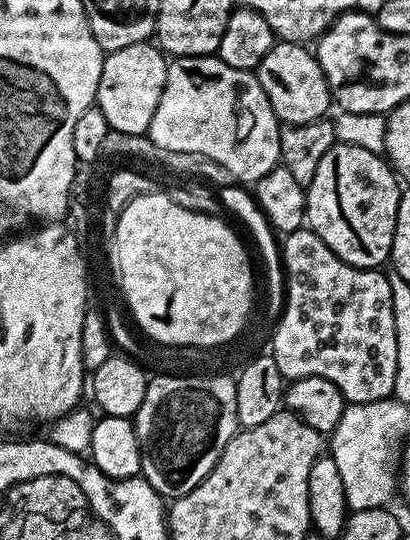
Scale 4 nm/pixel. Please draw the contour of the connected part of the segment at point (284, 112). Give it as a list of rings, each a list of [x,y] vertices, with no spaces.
[[[275,42],[274,47],[264,53],[264,61],[260,61],[256,74],[279,124],[304,125],[314,123],[317,119],[325,119],[331,114],[330,86],[324,77],[324,69],[320,69],[317,54],[309,46]]]

